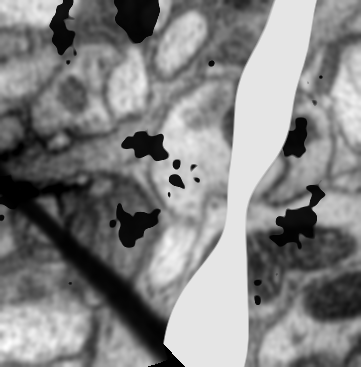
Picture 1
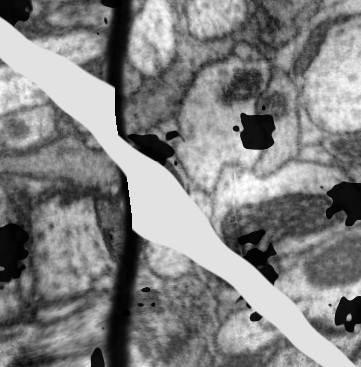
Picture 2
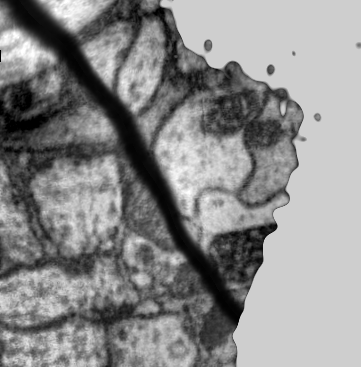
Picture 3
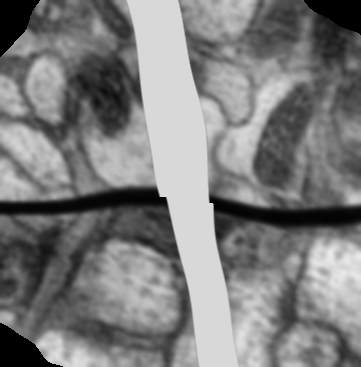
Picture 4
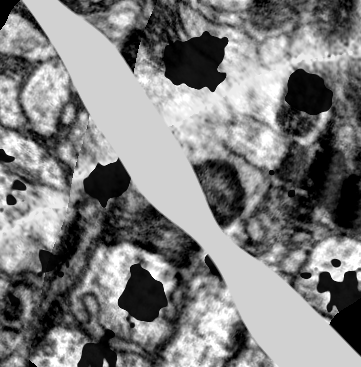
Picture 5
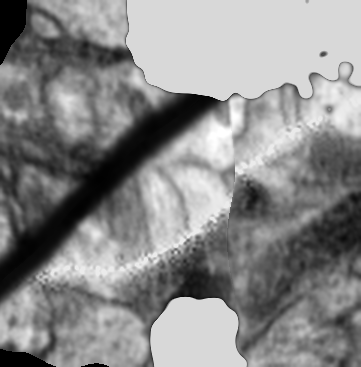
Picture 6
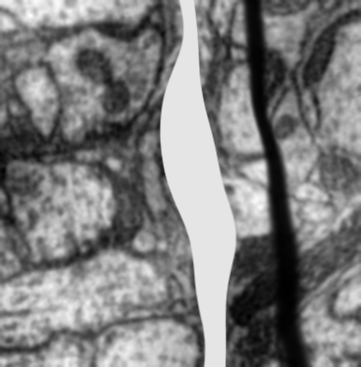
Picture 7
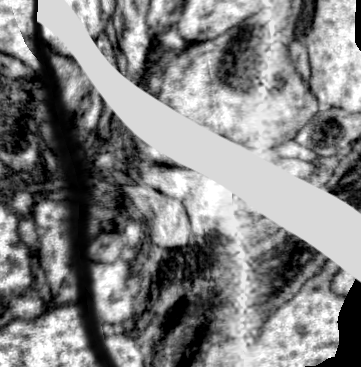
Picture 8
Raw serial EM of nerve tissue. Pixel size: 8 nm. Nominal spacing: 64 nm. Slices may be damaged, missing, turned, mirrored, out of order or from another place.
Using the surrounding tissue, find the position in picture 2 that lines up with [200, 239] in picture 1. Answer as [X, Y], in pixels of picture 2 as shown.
[215, 215]

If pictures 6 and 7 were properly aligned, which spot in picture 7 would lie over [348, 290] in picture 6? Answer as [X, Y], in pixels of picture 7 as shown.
[358, 287]

